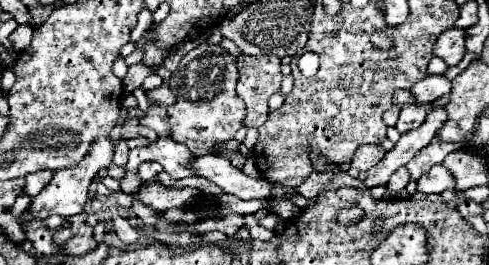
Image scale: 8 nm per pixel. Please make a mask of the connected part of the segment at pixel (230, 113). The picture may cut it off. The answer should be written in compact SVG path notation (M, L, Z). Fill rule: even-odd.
M214 44L214 68L202 68L196 84L188 84L186 76L174 76L168 82L172 94L176 96L176 104L168 106L170 134L176 142L186 144L194 156L214 154L240 130L246 116L246 106L236 94L236 80L238 68L234 56L226 52L220 44Z

